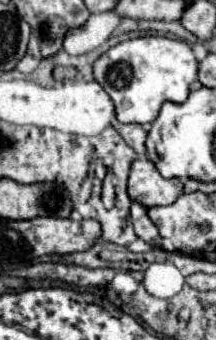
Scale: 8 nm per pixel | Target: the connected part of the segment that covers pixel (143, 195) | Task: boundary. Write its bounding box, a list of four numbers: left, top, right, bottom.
[129,160,183,208]

